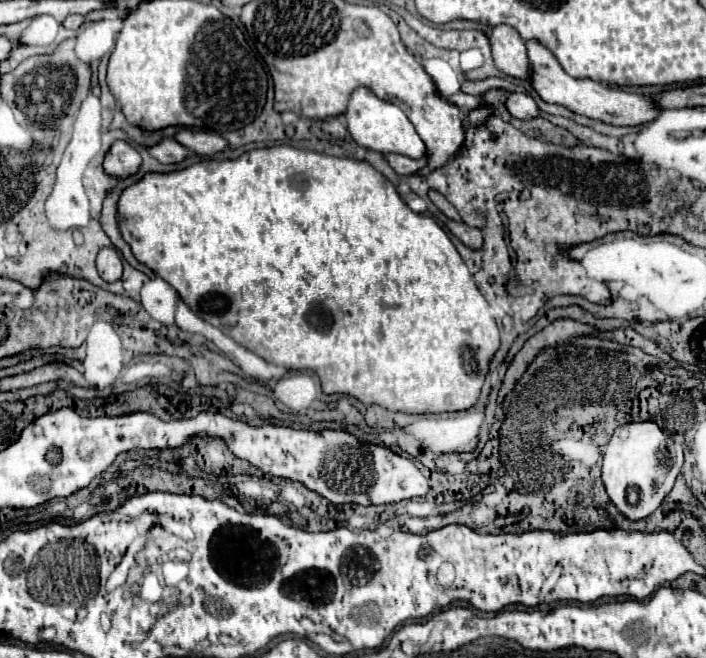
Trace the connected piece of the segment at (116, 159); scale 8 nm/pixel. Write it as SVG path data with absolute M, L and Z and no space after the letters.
M118 140L112 144L104 158L104 170L116 178L126 178L138 172L142 158L140 154L124 140Z

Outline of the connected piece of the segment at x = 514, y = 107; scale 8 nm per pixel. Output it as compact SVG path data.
M510 94L508 100L506 100L506 110L508 110L514 118L522 118L522 120L536 118L536 116L540 114L534 98L528 96L528 94Z

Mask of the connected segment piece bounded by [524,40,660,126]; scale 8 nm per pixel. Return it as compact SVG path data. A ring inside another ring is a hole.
M524 40L530 60L530 84L536 90L536 94L548 102L548 104L560 104L570 108L576 114L602 120L616 126L636 126L654 120L660 110L654 106L654 102L640 94L624 92L622 88L610 88L600 82L594 82L590 78L572 78L556 60L556 56L538 40Z

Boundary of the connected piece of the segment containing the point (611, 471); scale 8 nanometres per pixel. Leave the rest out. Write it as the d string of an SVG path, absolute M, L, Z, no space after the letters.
M654 420L628 422L614 430L602 464L602 480L614 506L630 520L650 516L672 490L684 462L680 442L674 442Z

